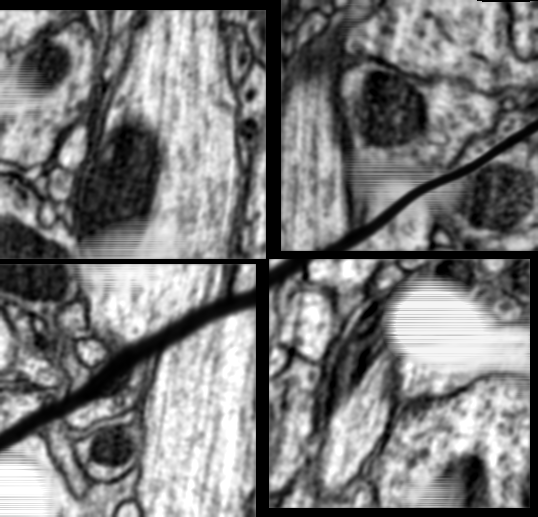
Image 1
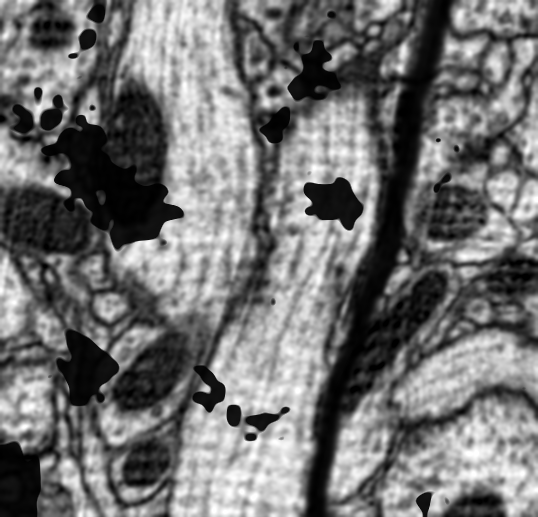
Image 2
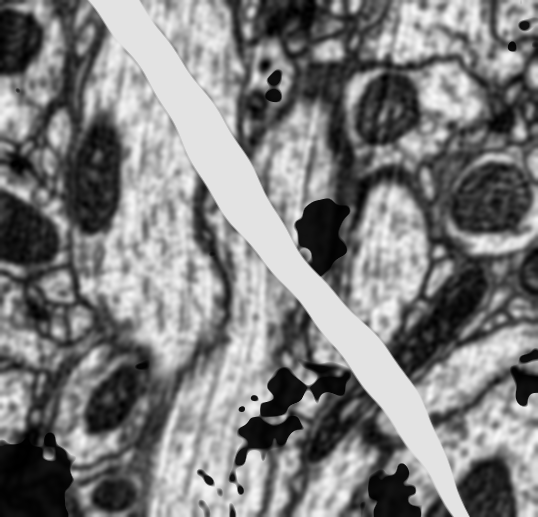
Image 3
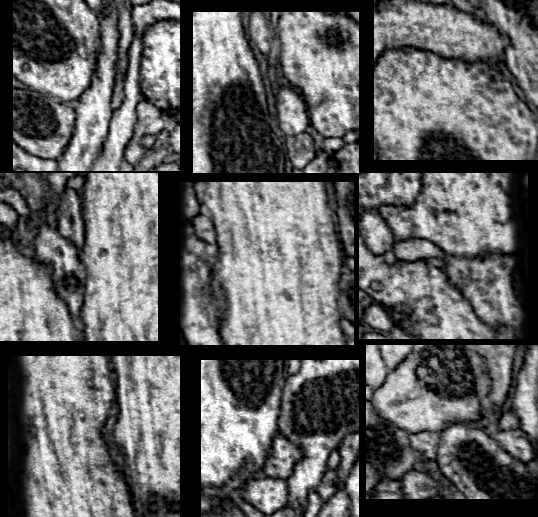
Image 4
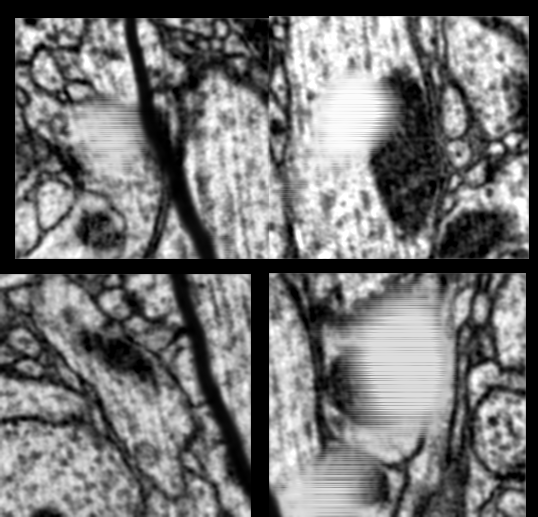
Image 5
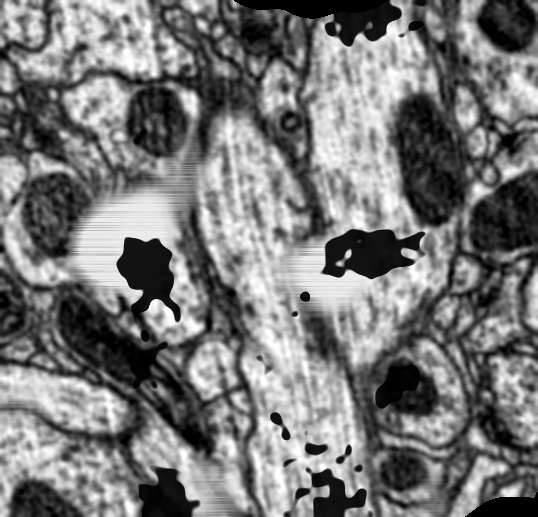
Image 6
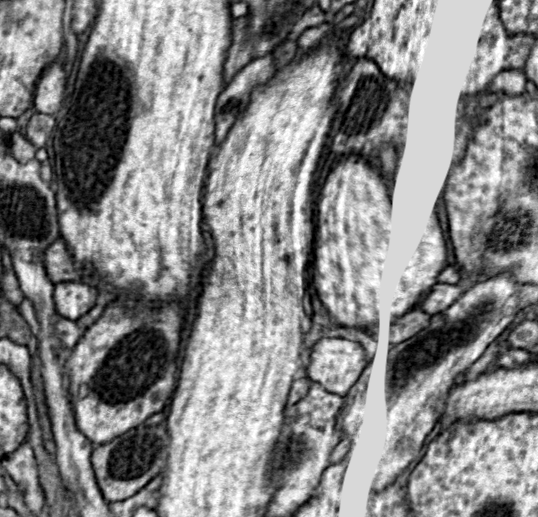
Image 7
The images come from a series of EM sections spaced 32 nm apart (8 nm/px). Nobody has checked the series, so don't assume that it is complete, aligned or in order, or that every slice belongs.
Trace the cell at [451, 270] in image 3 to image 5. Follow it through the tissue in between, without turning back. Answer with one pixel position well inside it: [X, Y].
[112, 301]

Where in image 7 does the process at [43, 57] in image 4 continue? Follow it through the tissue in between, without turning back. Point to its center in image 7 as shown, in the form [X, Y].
[122, 375]

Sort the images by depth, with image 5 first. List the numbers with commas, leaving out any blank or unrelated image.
5, 7, 4, 2, 1, 6, 3

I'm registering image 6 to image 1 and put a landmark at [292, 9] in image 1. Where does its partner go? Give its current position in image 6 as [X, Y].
[251, 30]

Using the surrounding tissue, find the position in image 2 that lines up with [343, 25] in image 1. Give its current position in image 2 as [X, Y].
[377, 54]

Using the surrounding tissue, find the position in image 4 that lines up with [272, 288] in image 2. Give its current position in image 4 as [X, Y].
[90, 470]

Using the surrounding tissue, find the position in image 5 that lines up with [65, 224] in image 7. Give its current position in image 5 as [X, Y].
[426, 250]

